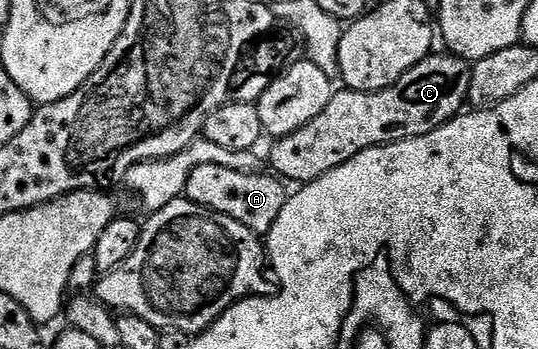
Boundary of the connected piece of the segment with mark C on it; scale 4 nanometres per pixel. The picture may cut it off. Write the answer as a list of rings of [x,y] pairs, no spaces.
[[[430,53],[419,65],[403,73],[395,85],[382,91],[334,90],[327,109],[315,121],[307,121],[303,129],[295,129],[295,133],[272,144],[269,159],[267,155],[267,163],[274,167],[270,168],[290,184],[314,183],[367,149],[426,135],[457,118],[469,97],[473,68],[468,59],[452,53],[437,54]]]

